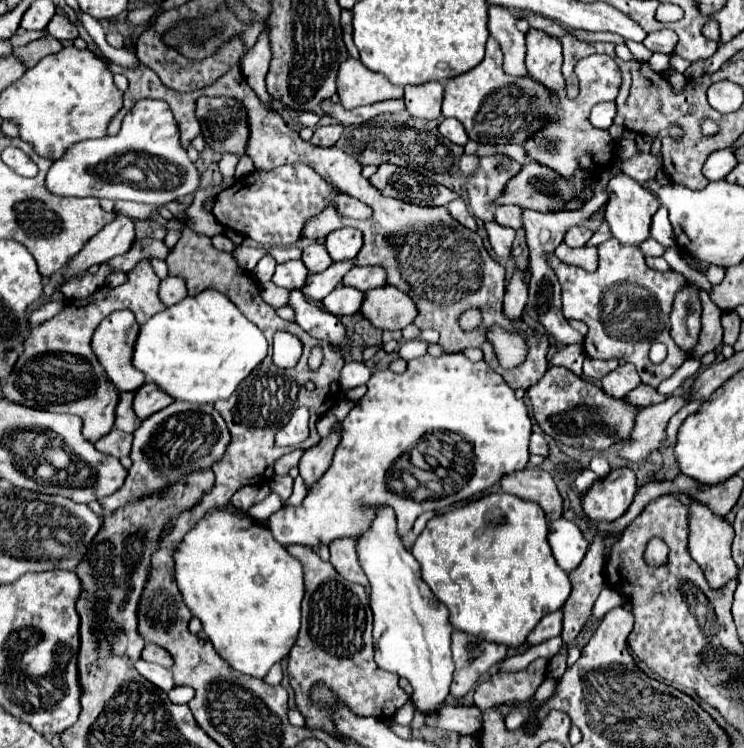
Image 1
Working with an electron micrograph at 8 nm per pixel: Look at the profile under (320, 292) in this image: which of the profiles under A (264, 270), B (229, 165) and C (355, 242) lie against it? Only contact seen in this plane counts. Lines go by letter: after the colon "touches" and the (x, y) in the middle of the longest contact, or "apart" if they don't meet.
A: apart
B: apart
C: touches (344, 260)

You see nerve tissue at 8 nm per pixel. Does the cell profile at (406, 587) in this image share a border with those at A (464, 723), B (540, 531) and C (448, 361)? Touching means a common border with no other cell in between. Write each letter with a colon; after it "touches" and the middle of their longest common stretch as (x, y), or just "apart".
A: touches (436, 712)
B: touches (430, 589)
C: touches (394, 518)

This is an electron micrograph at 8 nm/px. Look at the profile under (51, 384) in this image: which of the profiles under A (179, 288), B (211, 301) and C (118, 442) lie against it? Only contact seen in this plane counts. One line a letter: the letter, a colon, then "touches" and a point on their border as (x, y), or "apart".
A: touches (158, 297)
B: touches (153, 315)
C: touches (105, 434)

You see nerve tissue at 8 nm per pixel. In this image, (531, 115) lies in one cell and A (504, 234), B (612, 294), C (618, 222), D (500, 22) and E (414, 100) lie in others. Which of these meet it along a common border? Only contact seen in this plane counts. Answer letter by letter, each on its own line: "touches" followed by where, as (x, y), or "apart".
A: apart
B: apart
C: apart
D: touches (502, 59)
E: touches (442, 100)

